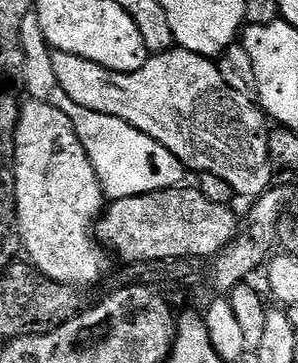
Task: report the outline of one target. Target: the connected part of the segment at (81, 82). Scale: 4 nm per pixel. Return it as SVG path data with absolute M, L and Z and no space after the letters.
M175 47L165 53L155 53L147 56L144 67L140 67L136 71L117 73L108 67L100 67L100 63L92 63L92 59L80 59L80 55L68 55L67 53L54 51L51 52L51 57L52 71L56 71L58 88L62 89L70 99L80 103L80 107L88 107L88 111L100 111L100 115L112 115L116 119L124 119L124 123L136 127L136 131L144 131L144 135L148 135L152 139L156 139L156 143L168 147L168 151L172 151L172 155L176 155L176 159L180 159L187 170L195 169L195 174L207 173L208 175L217 175L219 179L224 179L224 183L228 183L228 187L232 187L239 198L257 199L267 189L271 188L272 167L268 159L268 139L270 138L268 118L251 98L240 95L240 91L232 91L232 87L228 87L228 83L224 83L224 75L220 75L217 64L211 58L201 57L187 49Z

